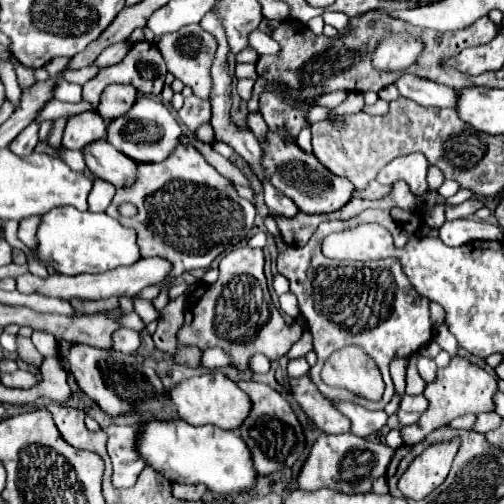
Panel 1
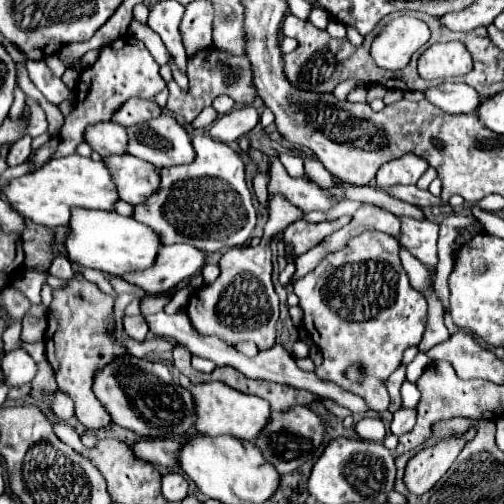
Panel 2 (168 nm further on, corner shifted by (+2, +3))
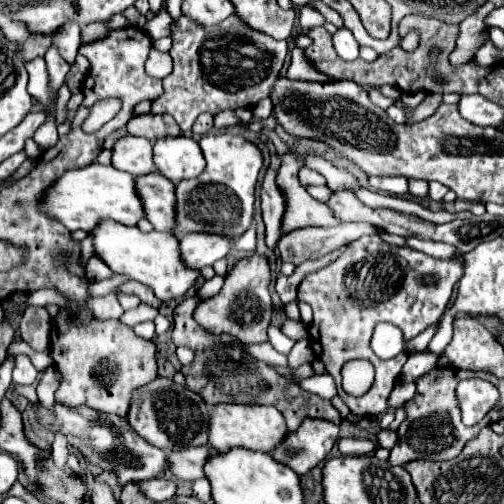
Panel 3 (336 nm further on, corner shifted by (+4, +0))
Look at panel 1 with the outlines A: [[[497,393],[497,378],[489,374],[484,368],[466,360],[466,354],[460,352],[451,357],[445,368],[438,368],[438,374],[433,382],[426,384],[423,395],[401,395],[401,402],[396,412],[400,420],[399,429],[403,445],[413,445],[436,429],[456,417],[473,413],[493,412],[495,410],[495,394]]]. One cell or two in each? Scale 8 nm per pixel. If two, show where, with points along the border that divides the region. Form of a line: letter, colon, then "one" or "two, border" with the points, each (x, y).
A: two, border (423, 394), (427, 399), (427, 407), (414, 423), (402, 427)

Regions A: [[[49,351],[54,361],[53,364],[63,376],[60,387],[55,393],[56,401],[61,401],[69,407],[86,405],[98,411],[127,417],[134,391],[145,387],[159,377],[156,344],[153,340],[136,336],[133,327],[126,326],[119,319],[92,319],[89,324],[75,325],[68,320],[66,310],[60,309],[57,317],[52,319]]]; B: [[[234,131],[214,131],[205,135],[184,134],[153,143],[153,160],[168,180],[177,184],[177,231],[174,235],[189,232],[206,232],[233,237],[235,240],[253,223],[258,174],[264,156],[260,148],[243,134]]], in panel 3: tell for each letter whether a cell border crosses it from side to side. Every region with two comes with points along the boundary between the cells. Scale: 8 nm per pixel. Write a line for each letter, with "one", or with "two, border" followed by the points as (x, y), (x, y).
A: one
B: two, border (198, 138), (198, 145), (206, 162), (203, 170), (195, 177), (184, 179), (177, 184)

